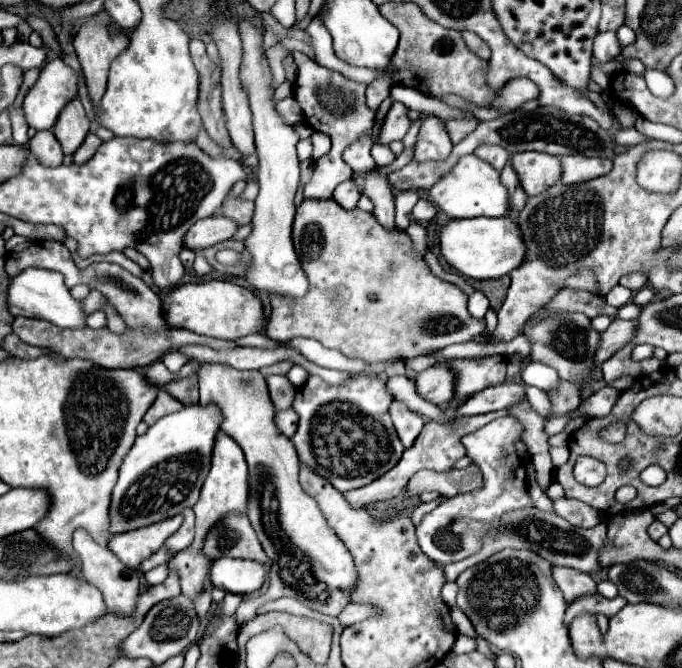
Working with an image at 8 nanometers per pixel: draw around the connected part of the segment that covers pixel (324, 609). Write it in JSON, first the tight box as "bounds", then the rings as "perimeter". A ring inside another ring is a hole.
{"bounds":[197,363,357,617],"perimeter":[[[203,363],[197,375],[201,405],[217,405],[221,409],[221,431],[233,437],[245,453],[249,465],[247,515],[273,561],[269,589],[253,601],[255,609],[267,601],[295,597],[315,611],[337,617],[351,603],[357,569],[345,543],[327,525],[317,501],[299,485],[299,457],[293,443],[275,425],[275,405],[263,373]]]}

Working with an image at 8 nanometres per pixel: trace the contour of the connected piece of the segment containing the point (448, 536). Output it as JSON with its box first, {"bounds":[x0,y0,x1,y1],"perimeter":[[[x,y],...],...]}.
{"bounds":[417,415,533,565],"perimeter":[[[509,415],[503,419],[495,419],[479,431],[469,433],[461,439],[467,457],[477,463],[483,473],[483,487],[473,493],[443,499],[443,503],[437,505],[429,515],[425,515],[425,519],[417,527],[417,539],[423,553],[431,561],[437,561],[437,565],[455,563],[469,555],[475,555],[481,549],[483,537],[491,529],[499,527],[499,521],[505,513],[523,507],[533,507],[533,501],[527,491],[527,473],[515,449],[515,443],[523,435],[521,429],[521,421]]]}

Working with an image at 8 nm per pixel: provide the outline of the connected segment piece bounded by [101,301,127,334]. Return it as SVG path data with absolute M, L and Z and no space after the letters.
M106 301L105 305L101 307L101 309L105 312L107 317L107 327L110 331L114 333L124 333L127 329L126 323L123 321L121 317L119 317L115 307L109 302Z

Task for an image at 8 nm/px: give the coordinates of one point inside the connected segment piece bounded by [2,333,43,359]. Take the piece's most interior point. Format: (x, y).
(12, 344)

